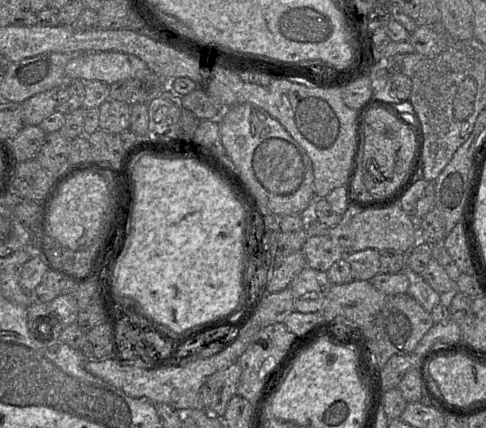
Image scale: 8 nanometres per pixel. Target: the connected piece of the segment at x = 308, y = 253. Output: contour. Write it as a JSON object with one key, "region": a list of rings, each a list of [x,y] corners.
{"region":[[[325,235],[309,236],[301,252],[306,266],[321,272],[326,272],[333,263],[347,255],[339,244],[333,243],[330,237]]]}

